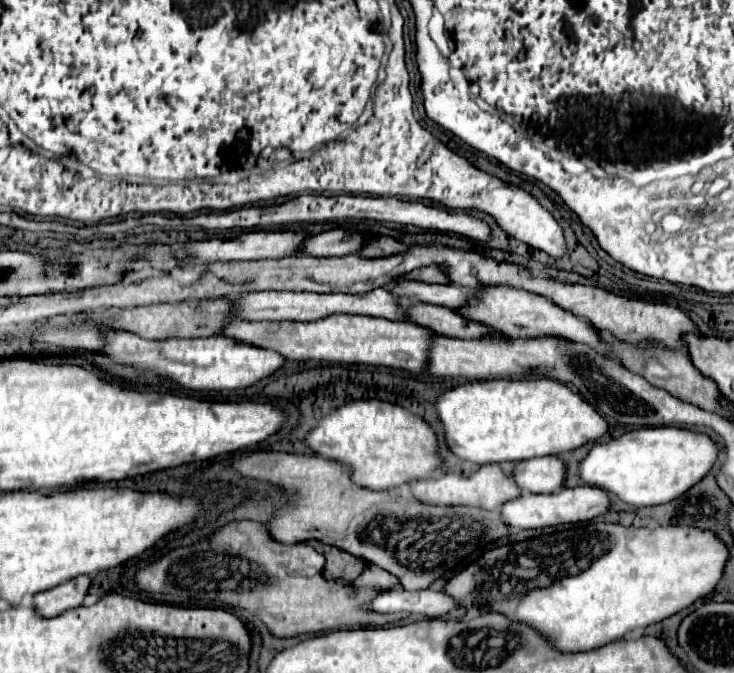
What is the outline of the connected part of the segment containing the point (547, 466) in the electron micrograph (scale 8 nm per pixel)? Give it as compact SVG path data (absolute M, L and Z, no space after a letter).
M541 456L519 462L513 476L525 492L553 494L553 490L561 490L567 480L567 466L557 456Z

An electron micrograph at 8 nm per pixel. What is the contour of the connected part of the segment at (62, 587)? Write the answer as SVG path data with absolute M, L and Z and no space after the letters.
M77 576L73 580L67 580L55 588L43 590L35 594L35 608L41 616L51 618L65 610L77 608L83 604L83 598L87 596L87 590L91 586L89 576Z

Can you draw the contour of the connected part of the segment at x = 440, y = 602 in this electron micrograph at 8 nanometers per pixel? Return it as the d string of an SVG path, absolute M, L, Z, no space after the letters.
M429 588L419 592L409 590L391 590L387 594L383 592L369 604L369 608L375 612L413 612L425 614L427 618L441 618L459 606L457 602L453 602L453 598L449 598L449 594Z

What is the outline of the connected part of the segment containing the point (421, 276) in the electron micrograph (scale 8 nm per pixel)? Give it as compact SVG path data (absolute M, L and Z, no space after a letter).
M423 266L423 268L407 274L407 278L429 282L429 284L447 284L449 282L449 278L445 278L445 270L441 270L441 266Z

